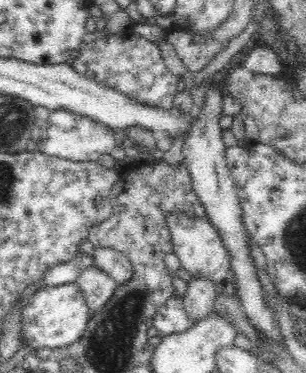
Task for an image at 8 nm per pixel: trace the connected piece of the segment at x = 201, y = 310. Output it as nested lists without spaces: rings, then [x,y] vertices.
[[[191,276],[188,289],[182,297],[187,317],[191,321],[199,321],[208,316],[214,310],[213,300],[217,292],[216,282],[207,276]]]

